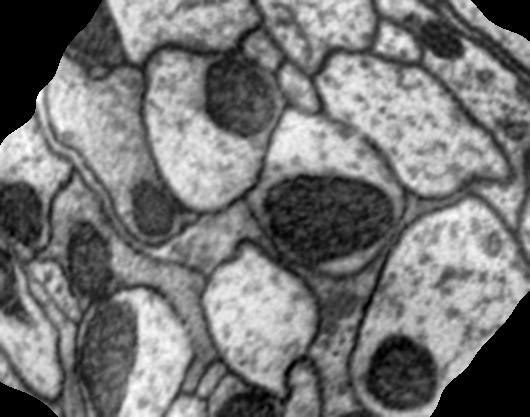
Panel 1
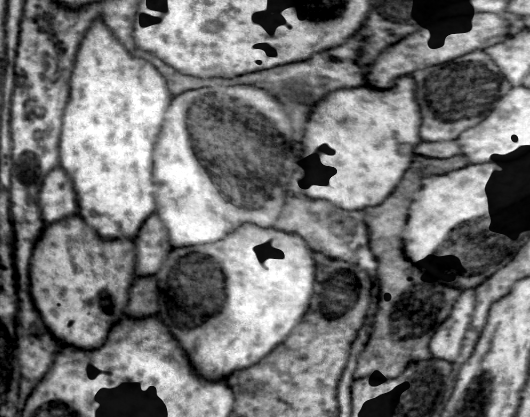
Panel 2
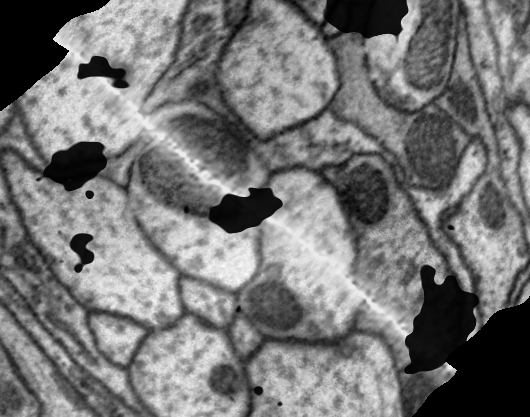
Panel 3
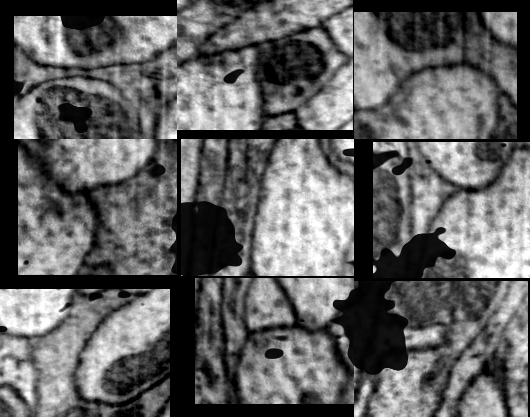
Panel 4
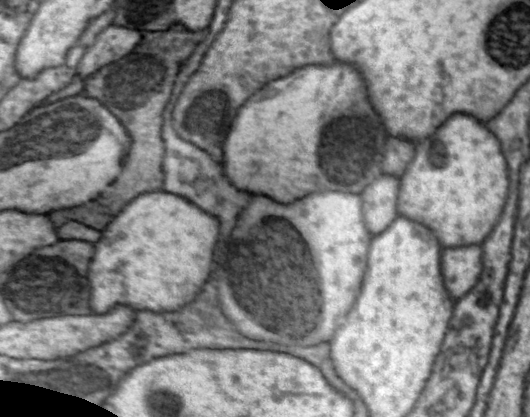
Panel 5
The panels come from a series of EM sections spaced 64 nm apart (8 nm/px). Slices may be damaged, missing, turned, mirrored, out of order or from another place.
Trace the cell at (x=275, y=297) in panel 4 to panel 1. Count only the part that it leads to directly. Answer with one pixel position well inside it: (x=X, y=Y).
(x=392, y=43)

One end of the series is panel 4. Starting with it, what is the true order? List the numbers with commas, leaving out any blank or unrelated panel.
4, 3, 5, 2, 1

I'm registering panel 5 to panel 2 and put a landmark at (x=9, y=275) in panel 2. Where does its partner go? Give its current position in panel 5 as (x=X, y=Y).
(x=529, y=198)

